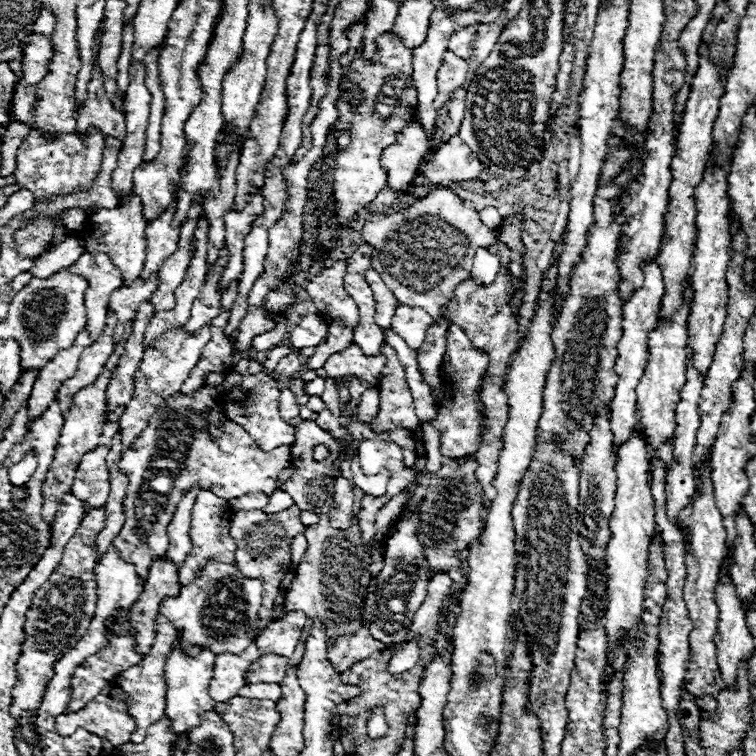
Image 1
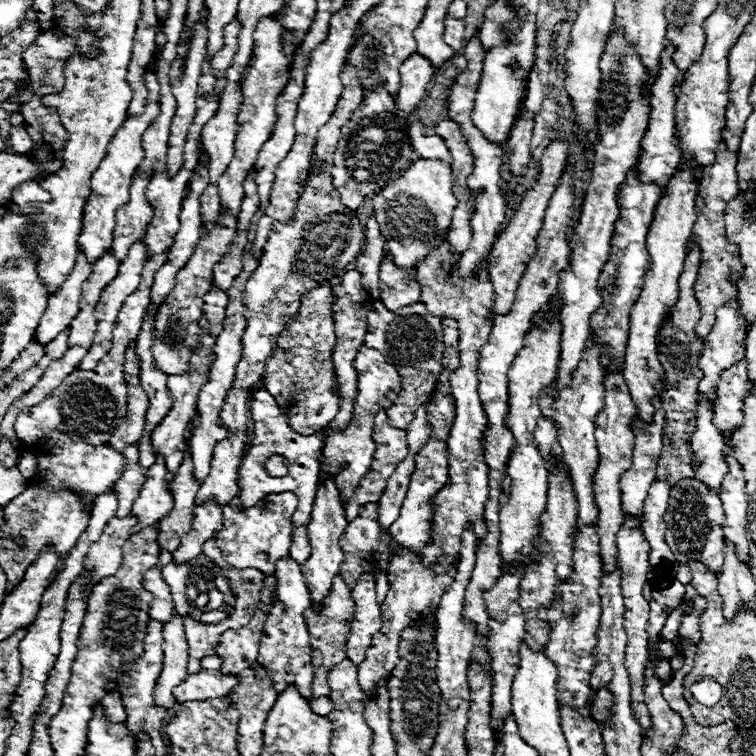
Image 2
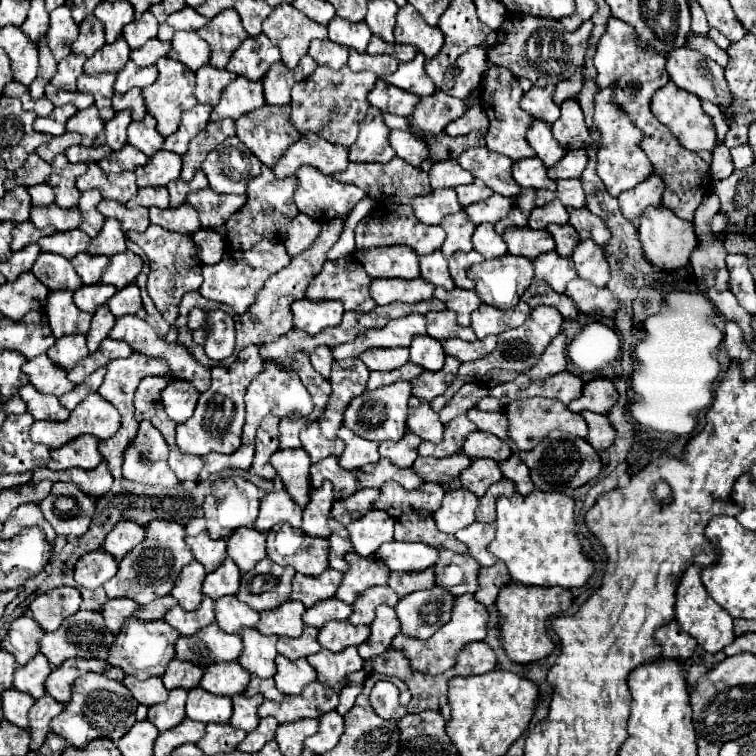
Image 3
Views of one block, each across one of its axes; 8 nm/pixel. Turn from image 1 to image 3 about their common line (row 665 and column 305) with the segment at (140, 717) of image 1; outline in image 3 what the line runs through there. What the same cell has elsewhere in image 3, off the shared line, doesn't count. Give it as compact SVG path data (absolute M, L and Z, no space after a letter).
M310 132L300 136L300 140L294 142L284 152L280 162L272 170L278 178L288 178L288 176L296 176L298 168L308 164L318 168L322 174L332 176L332 174L344 172L348 162L350 162L348 148L330 144L322 136L316 136L314 132Z

